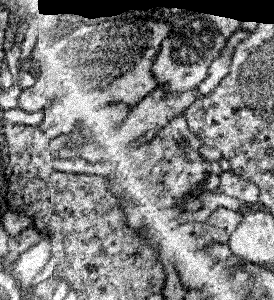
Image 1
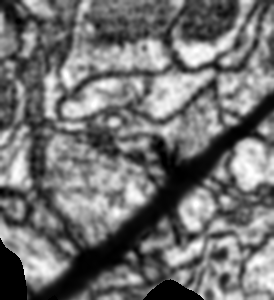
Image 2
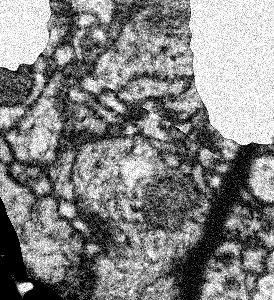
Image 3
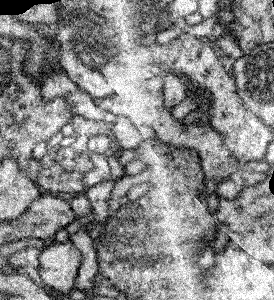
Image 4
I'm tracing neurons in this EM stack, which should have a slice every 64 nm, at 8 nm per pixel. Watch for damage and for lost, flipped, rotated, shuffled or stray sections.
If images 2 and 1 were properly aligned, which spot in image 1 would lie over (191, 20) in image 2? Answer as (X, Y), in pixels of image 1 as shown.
(165, 59)

